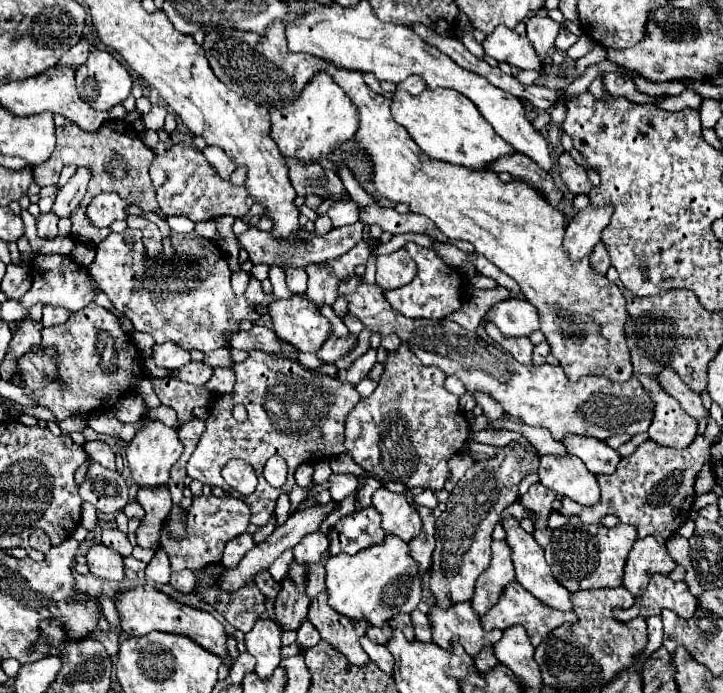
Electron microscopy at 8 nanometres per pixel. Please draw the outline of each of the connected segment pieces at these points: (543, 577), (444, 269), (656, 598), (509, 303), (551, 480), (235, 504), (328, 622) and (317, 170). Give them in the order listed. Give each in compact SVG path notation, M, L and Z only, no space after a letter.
M507 518L501 522L503 528L507 530L507 544L513 552L513 564L515 564L515 574L517 574L517 582L529 590L533 596L537 596L543 604L551 606L551 608L557 608L557 610L573 610L573 604L571 604L571 594L567 592L567 588L563 588L553 576L551 576L551 570L549 570L549 564L545 562L545 556L543 556L543 548L535 542L535 538L531 534L527 534L525 530L521 530L517 518Z
M407 242L407 252L415 260L419 272L411 284L401 286L393 292L385 292L387 302L409 318L447 318L449 314L457 312L463 306L463 292L467 288L463 274L457 268L445 264L439 254L435 254L435 250L421 248L415 242Z
M655 574L647 586L647 590L635 598L633 608L629 610L613 610L617 620L631 620L635 616L655 616L663 608L673 610L681 618L691 618L695 614L697 602L691 596L685 582L673 582L669 576Z
M513 296L491 306L483 318L483 324L487 322L493 322L505 336L529 336L539 330L539 312L525 298Z
M541 456L537 474L557 496L567 496L583 506L599 502L597 478L577 456Z
M199 496L199 498L193 498L193 504L187 508L189 536L185 540L177 542L177 540L169 540L167 532L161 532L161 546L167 550L171 568L175 572L179 572L183 568L197 570L197 568L205 568L209 564L219 562L225 542L243 534L249 524L251 524L251 512L243 500L233 498L233 496L223 496L223 498Z
M325 592L313 600L307 618L319 630L321 638L327 640L337 652L341 652L349 660L349 664L365 666L369 662L359 644L359 638L365 636L369 628L365 620L349 620L345 616L339 616L329 608Z
M287 160L289 180L299 196L321 196L323 200L331 196L339 196L345 192L339 174L333 168L323 168L321 164L299 164L295 160Z

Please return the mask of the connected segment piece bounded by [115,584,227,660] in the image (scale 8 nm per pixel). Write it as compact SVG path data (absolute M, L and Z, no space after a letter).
M137 584L131 590L123 590L115 596L115 606L119 610L121 616L121 628L125 634L129 636L147 636L153 630L161 630L161 632L177 632L177 634L185 634L191 636L193 640L197 640L203 648L217 652L223 660L227 658L227 646L225 646L225 628L223 624L211 616L207 610L199 610L187 604L181 604L173 598L169 598L167 594L163 594L161 590L157 590L151 584Z

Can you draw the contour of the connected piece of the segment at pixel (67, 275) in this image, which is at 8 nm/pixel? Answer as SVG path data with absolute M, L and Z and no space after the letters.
M39 254L31 262L31 274L33 274L33 288L29 288L29 292L19 300L27 312L31 310L33 304L51 304L51 306L67 308L69 312L77 312L95 300L93 294L93 290L97 288L95 282L87 284L87 280L91 278L89 272L79 264L75 264L69 256Z

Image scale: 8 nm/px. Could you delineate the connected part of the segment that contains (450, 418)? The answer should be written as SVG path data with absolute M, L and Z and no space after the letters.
M405 346L387 356L385 372L375 392L361 400L345 420L347 454L383 482L401 482L407 488L443 490L449 478L449 458L465 450L469 422L459 410L459 398L443 388L445 374L435 366L423 366Z

